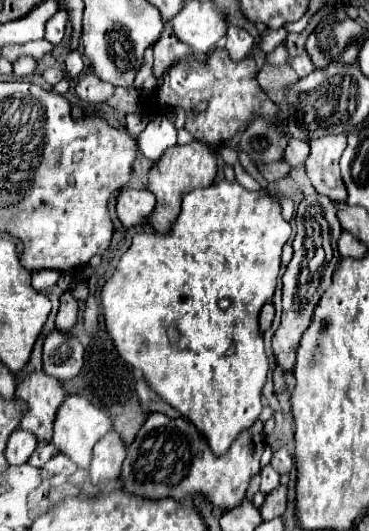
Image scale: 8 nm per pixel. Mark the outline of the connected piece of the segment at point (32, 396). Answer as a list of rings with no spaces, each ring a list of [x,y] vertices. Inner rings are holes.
[[[44,371],[30,373],[16,385],[16,397],[30,407],[28,415],[22,417],[20,429],[34,433],[38,441],[48,443],[52,435],[52,415],[66,397],[58,379],[52,379]]]

